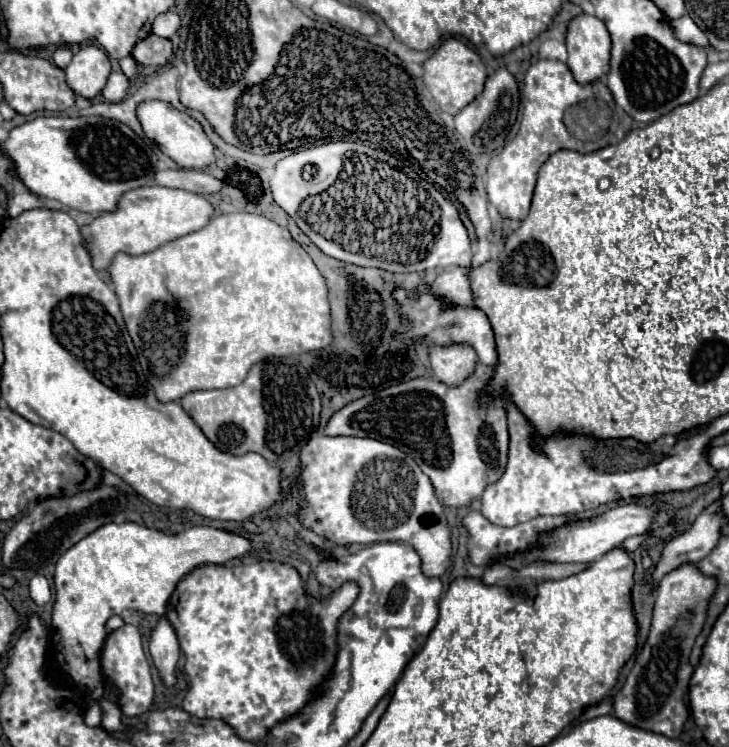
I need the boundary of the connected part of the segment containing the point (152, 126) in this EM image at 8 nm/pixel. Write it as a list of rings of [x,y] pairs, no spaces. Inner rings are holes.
[[[148,100],[142,102],[138,106],[138,120],[146,132],[146,136],[150,140],[154,140],[158,144],[158,148],[170,156],[178,166],[182,168],[206,168],[212,162],[218,160],[218,148],[208,140],[208,136],[204,134],[200,122],[196,122],[194,118],[190,118],[186,112],[176,110],[172,104],[168,102],[160,102],[160,100]]]

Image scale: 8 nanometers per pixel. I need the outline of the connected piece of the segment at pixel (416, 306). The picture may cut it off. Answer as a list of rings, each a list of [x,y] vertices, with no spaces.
[[[398,288],[394,290],[392,296],[394,300],[398,300],[404,316],[408,316],[410,320],[410,328],[408,328],[410,338],[424,338],[428,344],[456,344],[456,342],[472,344],[482,364],[496,366],[498,352],[496,352],[496,342],[494,342],[494,330],[492,330],[492,324],[488,322],[488,316],[482,310],[464,308],[464,306],[446,306],[442,300],[438,300],[430,292],[414,300],[414,298],[408,298],[406,290]]]

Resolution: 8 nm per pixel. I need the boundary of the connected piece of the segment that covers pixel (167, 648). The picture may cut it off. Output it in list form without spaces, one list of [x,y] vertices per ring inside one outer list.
[[[160,616],[156,628],[150,636],[150,656],[154,660],[154,666],[158,668],[162,680],[166,686],[174,686],[176,676],[174,668],[180,658],[180,644],[176,638],[176,630],[166,620],[166,616]]]

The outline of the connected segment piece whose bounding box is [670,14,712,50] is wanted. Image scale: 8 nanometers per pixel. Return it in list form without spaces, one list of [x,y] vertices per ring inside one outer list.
[[[684,14],[684,18],[670,20],[670,26],[672,26],[676,38],[680,38],[682,42],[690,42],[690,44],[702,46],[706,50],[712,50],[710,44],[708,44],[708,40],[706,40],[706,34],[692,22],[692,18],[688,14]]]

